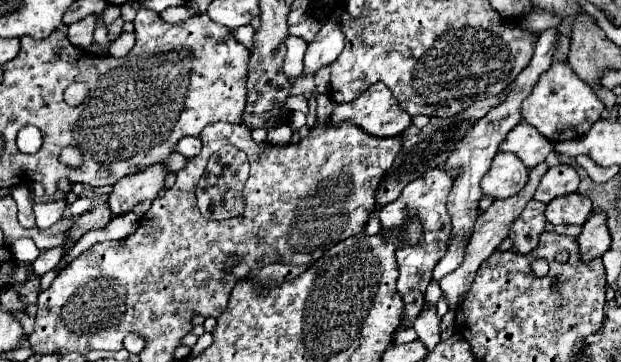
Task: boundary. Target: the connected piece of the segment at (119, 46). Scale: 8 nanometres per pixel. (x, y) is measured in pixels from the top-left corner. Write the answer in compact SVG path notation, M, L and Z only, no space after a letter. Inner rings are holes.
M123 32L111 46L109 46L109 56L115 56L115 58L121 58L121 56L125 56L131 48L133 48L133 44L135 44L135 36L133 36L133 32Z

